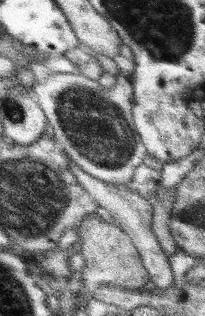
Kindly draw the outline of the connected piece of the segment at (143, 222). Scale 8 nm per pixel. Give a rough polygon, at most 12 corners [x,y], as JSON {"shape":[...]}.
{"shape":[[71,160],[81,187],[139,251],[157,288],[175,284],[151,228],[153,206],[126,185],[89,176]]}

